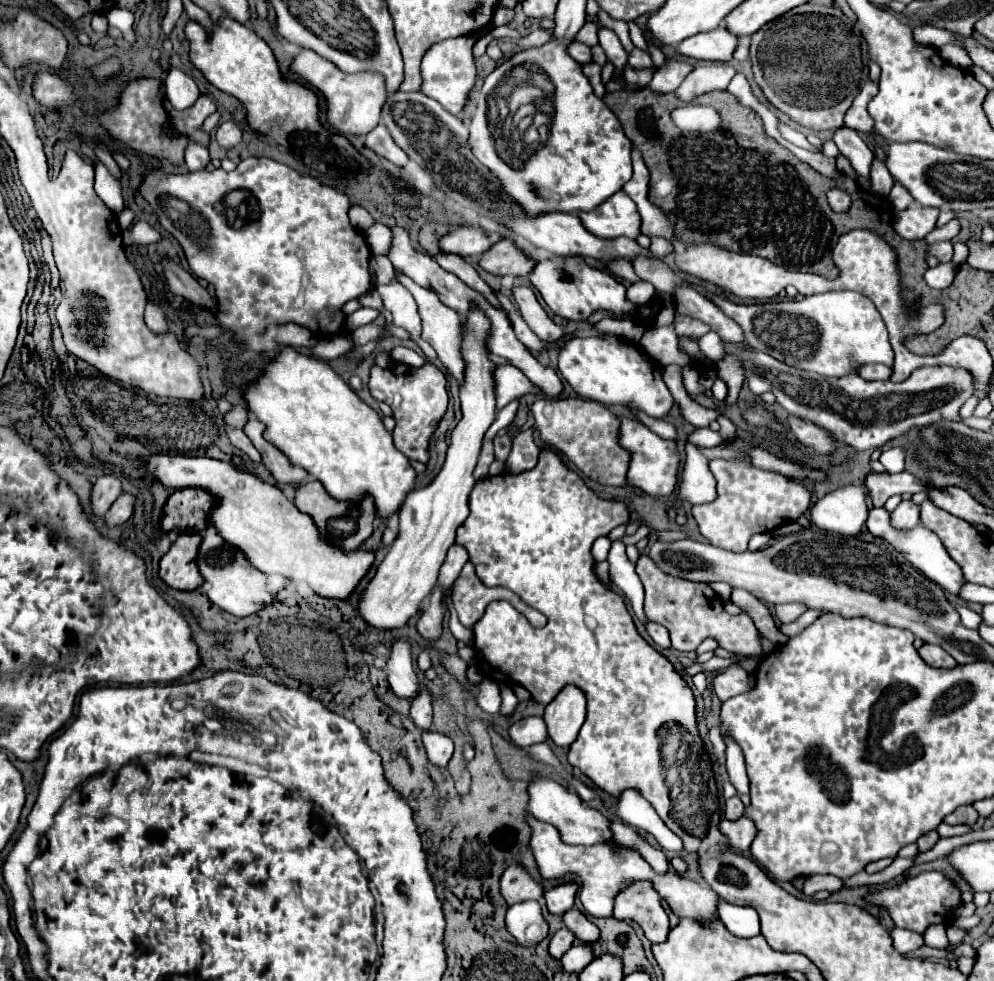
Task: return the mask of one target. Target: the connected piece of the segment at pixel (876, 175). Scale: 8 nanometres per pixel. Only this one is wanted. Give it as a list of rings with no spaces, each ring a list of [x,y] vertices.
[[[874,158],[870,170],[872,182],[871,192],[888,196],[894,185],[894,179],[885,167],[886,166],[883,161]]]

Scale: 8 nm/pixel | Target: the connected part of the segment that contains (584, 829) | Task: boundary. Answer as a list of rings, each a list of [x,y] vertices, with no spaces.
[[[538,777],[530,783],[528,793],[530,793],[530,813],[536,819],[554,825],[560,831],[564,843],[584,845],[584,847],[590,847],[596,843],[614,843],[612,831],[610,831],[610,819],[604,817],[600,811],[584,805],[576,793],[570,793],[560,783],[554,783],[546,777]]]

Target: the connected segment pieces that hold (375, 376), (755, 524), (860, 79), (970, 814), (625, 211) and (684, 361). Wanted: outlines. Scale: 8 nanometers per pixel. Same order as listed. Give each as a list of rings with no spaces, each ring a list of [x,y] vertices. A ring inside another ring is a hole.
[[[392,363],[386,369],[374,365],[370,369],[368,389],[370,389],[374,399],[384,401],[394,411],[396,427],[392,431],[392,437],[394,437],[396,449],[400,453],[404,453],[408,459],[416,459],[420,463],[426,463],[428,461],[430,437],[436,431],[438,421],[444,417],[446,407],[448,407],[446,375],[438,367],[434,367],[432,363],[426,363],[422,367]]]
[[[714,459],[710,461],[710,471],[718,483],[716,499],[712,503],[693,505],[692,515],[700,533],[716,547],[740,553],[748,547],[752,535],[770,533],[788,521],[796,521],[810,509],[810,487],[780,473],[758,469],[748,459]]]
[[[800,5],[780,19],[766,23],[752,35],[750,61],[756,83],[762,87],[764,97],[782,113],[790,115],[796,123],[808,129],[840,129],[844,115],[868,81],[868,45],[860,29],[838,9],[828,5]]]
[[[964,805],[964,807],[958,807],[956,811],[952,811],[950,815],[944,817],[944,823],[948,825],[974,825],[978,819],[978,813],[974,811],[972,805]]]
[[[618,191],[616,195],[608,197],[600,207],[594,211],[578,211],[576,213],[584,227],[592,231],[592,235],[600,235],[600,239],[616,239],[620,235],[628,235],[636,239],[640,235],[640,213],[636,203],[624,193]]]
[[[668,325],[668,327],[654,327],[654,329],[648,329],[644,333],[644,337],[640,339],[638,343],[656,363],[660,363],[662,367],[666,365],[690,365],[692,359],[680,351],[680,345],[678,345],[678,335],[674,331],[674,325]]]

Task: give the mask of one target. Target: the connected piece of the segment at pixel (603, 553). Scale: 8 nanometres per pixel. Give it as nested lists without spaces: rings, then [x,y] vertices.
[[[598,537],[598,539],[594,541],[594,545],[592,545],[592,555],[594,555],[596,563],[606,561],[608,551],[610,551],[610,543],[612,543],[612,541],[610,541],[608,537]]]

